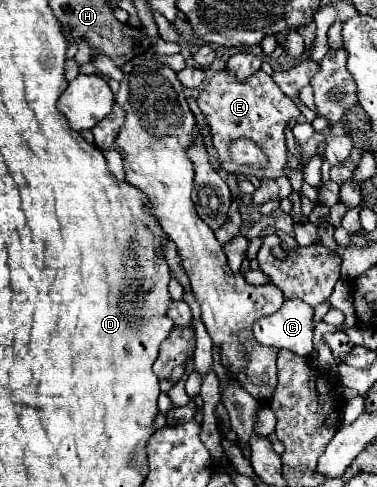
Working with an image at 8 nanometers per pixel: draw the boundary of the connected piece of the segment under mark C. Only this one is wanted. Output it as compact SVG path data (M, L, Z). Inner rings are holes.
M285 299L281 309L253 325L255 339L261 345L289 349L295 355L311 355L315 311L301 299Z

